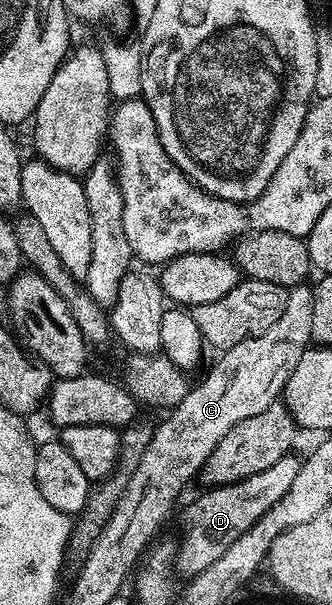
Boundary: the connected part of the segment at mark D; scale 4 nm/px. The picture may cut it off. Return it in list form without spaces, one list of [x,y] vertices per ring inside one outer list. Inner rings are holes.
[[[295,455],[282,457],[273,467],[265,467],[265,471],[257,471],[257,475],[249,475],[249,479],[241,479],[232,485],[216,485],[208,488],[207,493],[200,495],[195,506],[187,513],[187,530],[183,533],[183,542],[177,545],[177,569],[180,574],[187,573],[188,578],[197,576],[201,571],[213,567],[241,535],[261,519],[261,515],[269,512],[280,499],[293,487],[301,468],[300,458]]]

